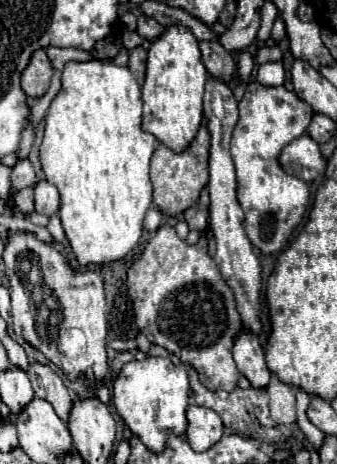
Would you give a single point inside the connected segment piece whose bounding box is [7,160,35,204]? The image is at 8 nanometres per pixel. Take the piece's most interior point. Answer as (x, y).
(22, 176)

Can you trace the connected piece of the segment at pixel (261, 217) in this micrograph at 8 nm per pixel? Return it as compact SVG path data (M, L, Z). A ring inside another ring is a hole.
M251 82L239 102L239 122L231 140L231 156L237 168L237 198L245 212L247 236L263 254L283 250L309 204L309 184L289 176L279 164L279 154L287 144L305 134L313 114L313 108L285 86Z

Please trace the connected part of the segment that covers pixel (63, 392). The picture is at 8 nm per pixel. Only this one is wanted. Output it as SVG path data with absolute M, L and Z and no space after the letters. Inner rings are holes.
M31 362L27 368L31 386L35 390L37 398L45 398L53 404L57 416L61 416L61 420L67 422L69 418L69 408L73 406L73 398L67 390L67 386L63 384L63 380L55 374L55 370L47 364L41 362Z

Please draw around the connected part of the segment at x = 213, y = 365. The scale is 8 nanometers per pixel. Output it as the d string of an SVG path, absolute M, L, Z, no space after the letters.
M161 226L157 234L147 242L141 256L127 270L127 292L133 300L135 322L139 330L147 336L151 344L165 348L175 354L181 362L189 364L197 370L199 380L209 390L225 390L231 392L237 386L239 370L233 362L231 346L241 328L241 316L235 308L235 296L223 276L217 270L215 260L207 254L207 238L201 236L197 244L187 244L181 240L173 226Z

